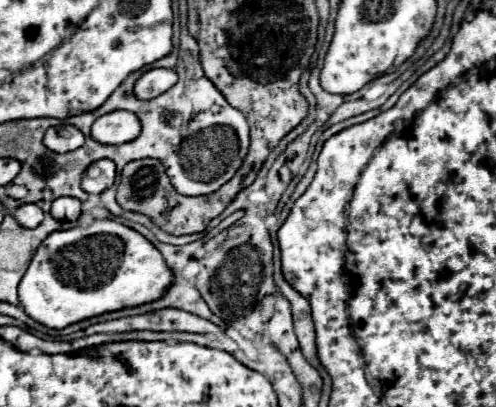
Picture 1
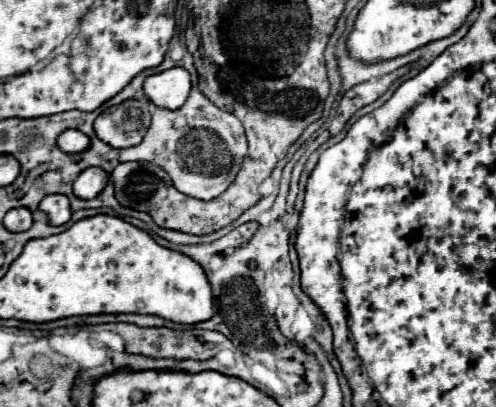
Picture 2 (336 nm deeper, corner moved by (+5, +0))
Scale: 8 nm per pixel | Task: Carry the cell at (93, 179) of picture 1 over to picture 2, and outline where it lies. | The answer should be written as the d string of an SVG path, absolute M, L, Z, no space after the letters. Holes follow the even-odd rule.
M87 168L73 182L73 194L77 198L83 198L83 200L95 198L105 188L107 178L109 178L107 172L101 168Z

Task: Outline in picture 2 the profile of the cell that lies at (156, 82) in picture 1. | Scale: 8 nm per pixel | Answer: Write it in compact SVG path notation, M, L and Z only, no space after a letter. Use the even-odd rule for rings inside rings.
M169 68L147 76L143 82L145 96L159 108L177 110L183 106L191 90L191 78L185 68Z

